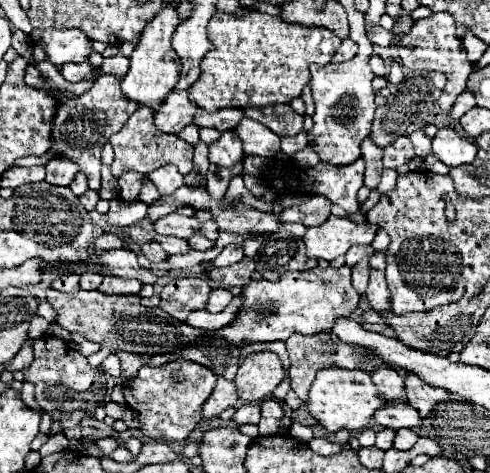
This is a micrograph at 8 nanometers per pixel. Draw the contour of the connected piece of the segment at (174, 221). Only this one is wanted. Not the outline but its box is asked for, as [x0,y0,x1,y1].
[156,213,218,244]

